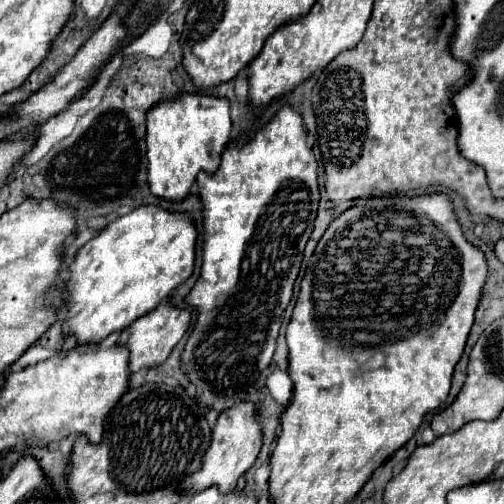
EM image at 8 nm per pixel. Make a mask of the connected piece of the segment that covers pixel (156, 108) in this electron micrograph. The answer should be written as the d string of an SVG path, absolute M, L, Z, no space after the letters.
M181 93L175 99L163 99L147 111L147 159L151 193L163 199L183 199L197 173L215 171L219 153L231 133L231 103L225 97Z

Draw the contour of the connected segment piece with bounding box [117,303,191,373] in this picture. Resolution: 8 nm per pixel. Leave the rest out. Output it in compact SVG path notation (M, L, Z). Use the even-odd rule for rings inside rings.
M161 303L159 307L155 307L153 311L149 311L147 315L139 317L137 321L133 321L129 327L125 327L119 335L119 345L129 347L131 357L129 357L129 367L131 371L139 371L143 367L157 367L161 365L167 355L171 353L171 349L183 339L183 335L187 333L191 323L191 311L187 309L179 309L171 303Z

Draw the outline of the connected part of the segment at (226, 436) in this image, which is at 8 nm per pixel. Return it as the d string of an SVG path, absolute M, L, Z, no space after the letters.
M241 401L237 407L223 411L215 423L211 445L203 457L203 467L197 473L193 473L189 479L185 479L181 487L185 491L189 489L201 491L201 489L207 489L209 485L217 485L223 493L235 489L239 475L245 473L255 463L261 449L261 441L263 441L261 421L257 413L257 405L253 401Z

